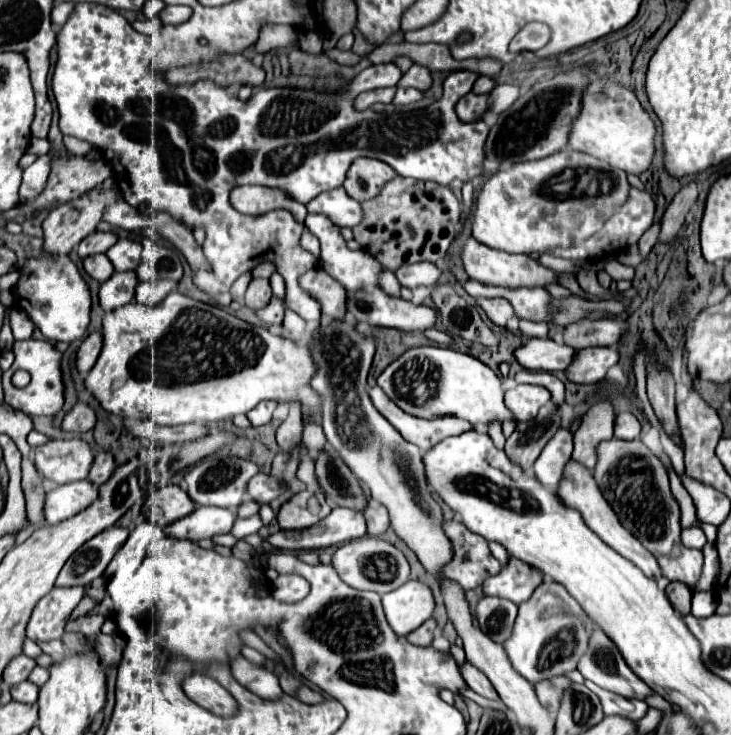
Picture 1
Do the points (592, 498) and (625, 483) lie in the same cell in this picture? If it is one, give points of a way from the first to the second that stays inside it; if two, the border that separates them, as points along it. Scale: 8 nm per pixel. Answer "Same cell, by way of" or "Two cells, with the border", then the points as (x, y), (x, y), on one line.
Two cells, with the border (592, 470), (595, 481), (599, 484), (605, 499), (609, 500), (621, 525), (626, 527), (627, 531), (630, 531), (641, 542), (641, 545), (655, 557)

